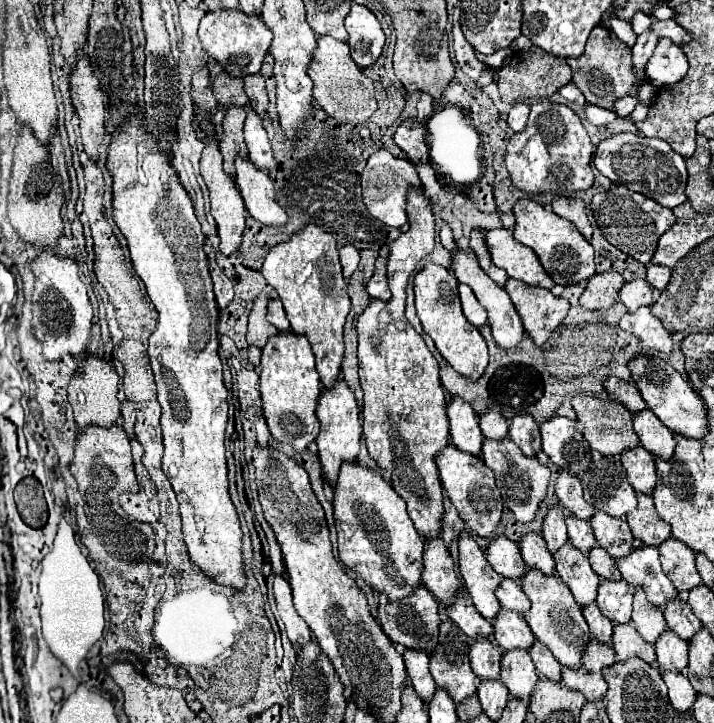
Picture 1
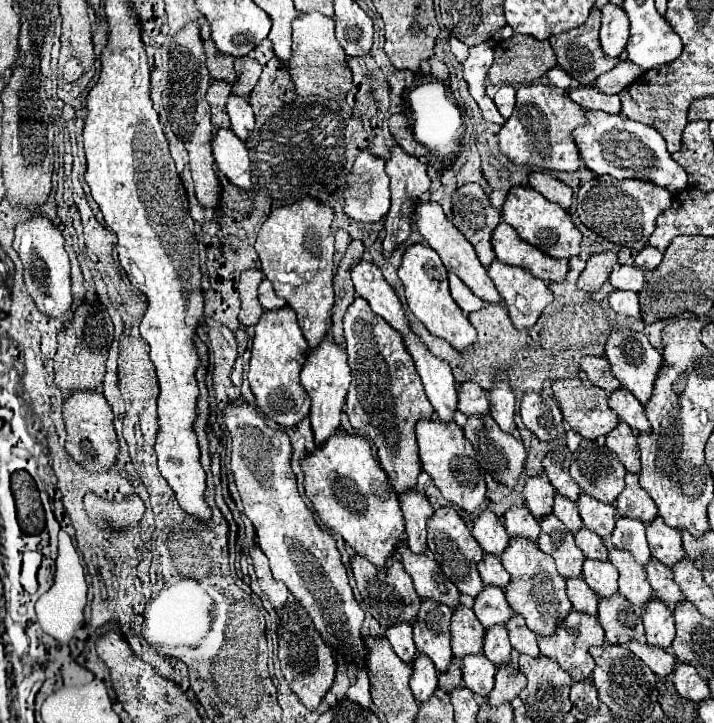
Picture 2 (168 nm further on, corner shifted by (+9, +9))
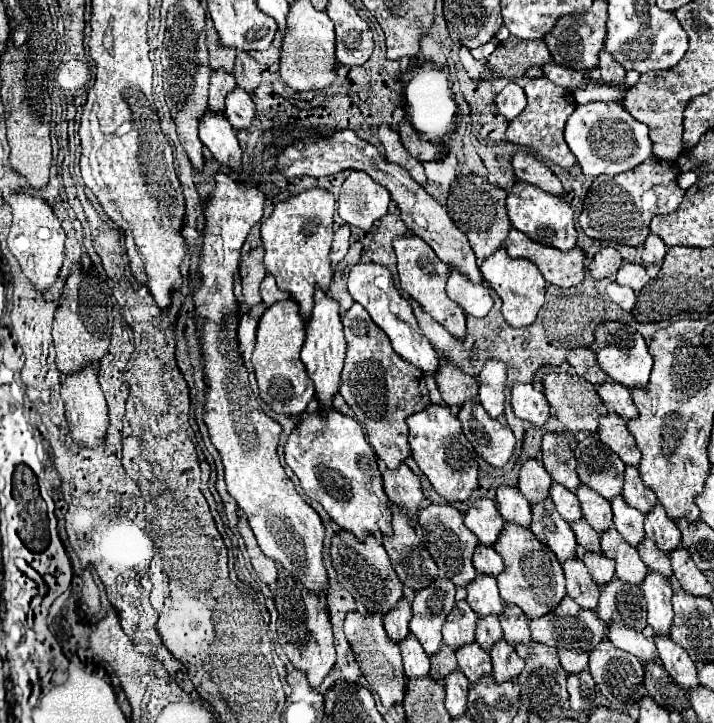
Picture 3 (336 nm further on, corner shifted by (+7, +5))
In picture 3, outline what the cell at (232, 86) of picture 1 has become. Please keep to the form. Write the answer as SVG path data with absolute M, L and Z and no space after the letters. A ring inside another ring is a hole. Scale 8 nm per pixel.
M207 18L207 48L209 48L209 66L213 70L227 70L227 72L233 72L233 62L235 62L235 50L231 48L225 48L221 42L219 42L219 36L215 34L215 28L213 28L213 22Z

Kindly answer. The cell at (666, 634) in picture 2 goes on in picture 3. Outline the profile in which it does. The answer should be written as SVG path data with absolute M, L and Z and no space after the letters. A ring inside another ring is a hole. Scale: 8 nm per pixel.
M649 572L643 586L641 586L645 600L647 600L647 624L653 636L669 636L671 622L673 622L673 608L671 608L671 582L655 572Z

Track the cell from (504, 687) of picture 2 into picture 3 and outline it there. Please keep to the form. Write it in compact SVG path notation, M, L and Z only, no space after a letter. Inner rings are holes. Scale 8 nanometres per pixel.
M499 642L489 652L493 660L493 678L497 684L515 682L525 668L525 662L517 656L515 648L509 642Z

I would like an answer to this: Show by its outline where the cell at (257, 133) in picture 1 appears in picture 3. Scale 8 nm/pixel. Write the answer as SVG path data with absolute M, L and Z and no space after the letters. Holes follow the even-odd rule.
M235 88L225 98L225 116L235 130L247 130L255 118L255 106L245 90Z

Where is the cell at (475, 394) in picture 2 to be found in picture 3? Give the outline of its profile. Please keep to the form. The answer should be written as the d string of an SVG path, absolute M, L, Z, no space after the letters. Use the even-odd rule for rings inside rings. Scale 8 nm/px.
M445 360L439 370L439 378L435 378L443 400L449 406L463 406L467 400L475 400L479 392L479 382Z

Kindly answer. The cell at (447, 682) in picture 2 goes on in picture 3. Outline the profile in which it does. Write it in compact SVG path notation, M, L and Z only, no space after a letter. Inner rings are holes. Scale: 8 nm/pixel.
M441 646L439 656L431 656L431 678L437 682L443 682L447 678L447 674L455 672L457 666L457 658L455 658L455 650L451 650L449 646Z

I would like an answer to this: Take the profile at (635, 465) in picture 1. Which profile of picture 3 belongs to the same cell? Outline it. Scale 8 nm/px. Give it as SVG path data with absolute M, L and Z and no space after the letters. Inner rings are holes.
M607 414L599 422L599 436L601 442L605 442L627 466L639 466L641 450L635 444L635 438L631 438L631 432L627 430L627 424L621 416Z

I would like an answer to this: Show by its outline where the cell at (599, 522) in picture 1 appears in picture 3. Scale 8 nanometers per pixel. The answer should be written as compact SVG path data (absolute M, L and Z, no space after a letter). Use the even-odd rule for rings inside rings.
M579 486L575 496L581 502L581 510L583 510L583 518L587 520L587 524L603 534L605 530L611 528L613 524L613 512L611 512L611 504L609 500L603 500L599 494L595 494L595 490L587 488L587 486Z

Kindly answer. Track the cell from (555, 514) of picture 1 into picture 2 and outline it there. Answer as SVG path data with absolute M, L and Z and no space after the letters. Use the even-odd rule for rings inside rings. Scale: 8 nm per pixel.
M545 474L529 476L525 480L523 498L535 518L539 518L541 514L549 514L553 510L553 496L555 496L555 490L551 482L545 478Z

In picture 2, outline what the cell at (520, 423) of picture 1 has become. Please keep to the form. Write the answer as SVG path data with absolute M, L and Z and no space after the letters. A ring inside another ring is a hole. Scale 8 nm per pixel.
M505 380L493 382L493 386L489 390L489 414L499 424L501 430L505 430L509 434L517 430L517 426L513 422L515 396L513 396L513 392L509 388L509 382L505 382Z

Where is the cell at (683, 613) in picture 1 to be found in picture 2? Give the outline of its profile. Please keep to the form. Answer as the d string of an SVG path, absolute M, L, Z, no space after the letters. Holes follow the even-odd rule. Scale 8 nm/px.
M651 558L649 566L645 566L647 570L647 580L653 586L653 592L669 606L675 608L677 602L683 600L683 594L679 590L679 586L673 580L673 572L671 568L667 568L663 562L659 562L657 558Z

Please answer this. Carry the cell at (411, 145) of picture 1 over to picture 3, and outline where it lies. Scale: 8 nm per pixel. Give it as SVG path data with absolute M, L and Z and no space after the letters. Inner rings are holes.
M405 120L405 122L399 124L399 136L401 136L401 142L403 142L405 150L407 150L413 158L417 158L417 160L421 160L421 162L427 162L427 160L433 160L433 158L435 158L435 148L433 148L433 144L427 142L427 140L421 140L419 134L415 134L411 122Z

